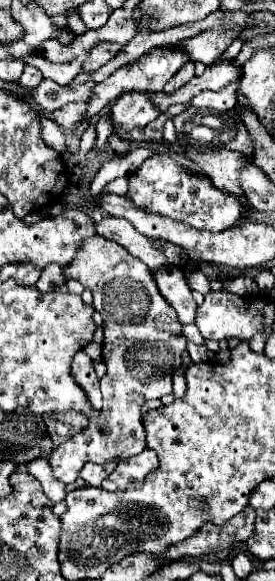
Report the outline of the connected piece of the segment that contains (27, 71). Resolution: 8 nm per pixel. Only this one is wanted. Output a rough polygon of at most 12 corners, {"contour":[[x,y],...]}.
{"contour":[[26,65],[20,77],[26,89],[36,87],[44,75],[38,67]]}

